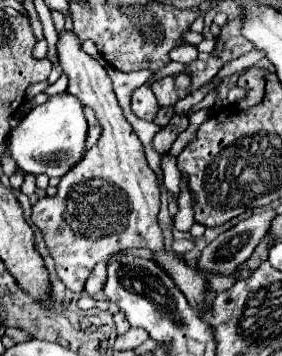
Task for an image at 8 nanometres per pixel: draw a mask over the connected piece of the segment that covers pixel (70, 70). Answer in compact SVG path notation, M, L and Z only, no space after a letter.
M68 30L58 34L58 60L70 80L68 92L82 100L82 104L92 106L102 126L96 146L92 146L82 160L62 176L58 194L54 198L38 198L32 206L32 222L44 236L50 256L56 262L58 278L66 288L80 294L86 278L100 260L122 248L146 246L158 252L158 258L154 260L162 262L162 266L170 272L178 288L186 294L188 304L198 304L198 296L202 296L202 280L198 280L198 270L186 266L178 256L164 250L162 232L156 220L160 212L158 180L146 162L140 138L122 114L110 76L98 60L82 50L80 38Z

